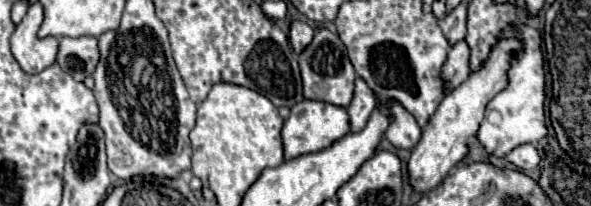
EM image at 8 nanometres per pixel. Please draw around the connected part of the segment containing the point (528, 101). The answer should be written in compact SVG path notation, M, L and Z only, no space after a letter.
M518 26L522 32L524 52L518 56L508 74L508 88L490 100L486 108L486 116L478 130L478 140L484 144L486 152L502 158L510 150L520 144L536 144L548 134L546 116L544 116L544 100L546 100L546 74L544 74L544 54L542 54L542 38L534 28Z

